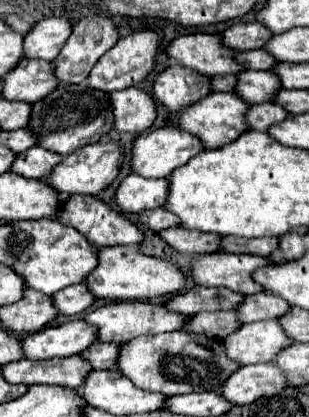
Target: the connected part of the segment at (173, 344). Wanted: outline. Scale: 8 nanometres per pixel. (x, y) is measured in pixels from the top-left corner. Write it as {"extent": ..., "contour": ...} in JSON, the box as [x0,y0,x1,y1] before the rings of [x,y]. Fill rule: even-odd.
{"extent":[117,332,239,396],"contour":[[[165,332],[147,338],[135,338],[119,346],[117,372],[129,378],[137,388],[165,396],[219,390],[223,378],[231,376],[239,364],[231,362],[221,348],[221,340],[187,332]]]}

